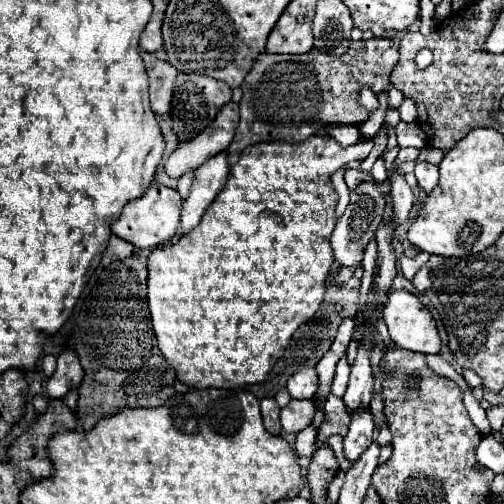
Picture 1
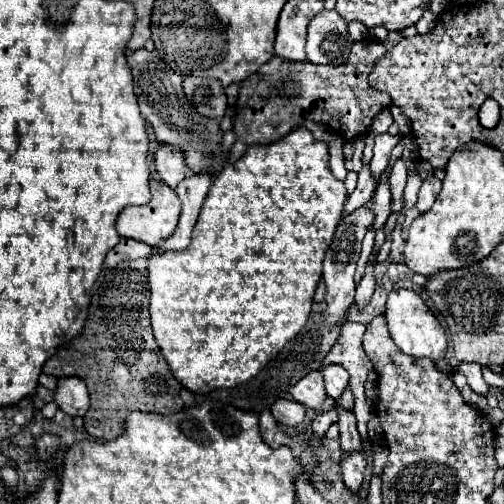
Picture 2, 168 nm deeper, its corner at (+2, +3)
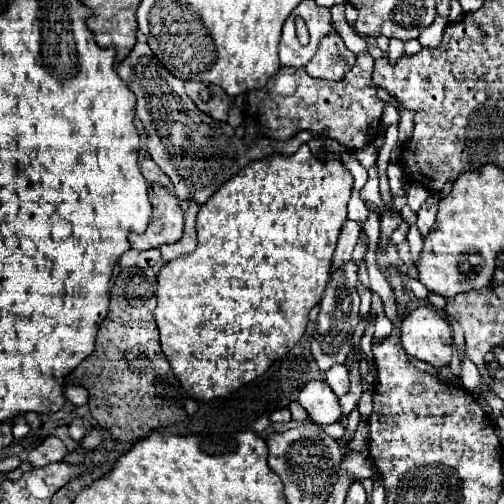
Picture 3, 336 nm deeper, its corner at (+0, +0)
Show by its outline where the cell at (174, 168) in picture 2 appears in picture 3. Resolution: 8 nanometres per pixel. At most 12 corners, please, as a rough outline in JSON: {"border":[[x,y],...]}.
{"border":[[151,158],[139,164],[149,184],[171,188],[167,176]]}

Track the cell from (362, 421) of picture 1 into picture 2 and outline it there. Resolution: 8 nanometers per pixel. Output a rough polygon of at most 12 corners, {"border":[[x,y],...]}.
{"border":[[361,451],[345,455],[341,475],[345,487],[357,495],[365,479]]}

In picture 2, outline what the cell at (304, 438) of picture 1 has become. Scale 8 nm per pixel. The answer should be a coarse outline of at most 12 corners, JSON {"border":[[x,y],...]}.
{"border":[[337,409],[321,411],[311,429],[315,437],[325,437],[329,425],[337,421]]}

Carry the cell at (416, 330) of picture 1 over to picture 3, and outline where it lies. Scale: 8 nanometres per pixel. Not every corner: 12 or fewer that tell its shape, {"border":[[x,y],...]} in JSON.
{"border":[[435,308],[401,318],[409,356],[451,362],[451,328]]}

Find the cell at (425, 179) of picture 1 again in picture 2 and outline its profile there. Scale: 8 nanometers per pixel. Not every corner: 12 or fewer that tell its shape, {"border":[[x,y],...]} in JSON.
{"border":[[435,175],[423,181],[417,209],[421,215],[435,203],[441,181]]}

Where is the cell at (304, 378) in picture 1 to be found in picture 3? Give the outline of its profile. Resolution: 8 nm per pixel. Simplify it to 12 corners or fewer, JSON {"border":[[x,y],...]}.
{"border":[[325,380],[309,382],[299,404],[315,424],[339,420],[339,398]]}

